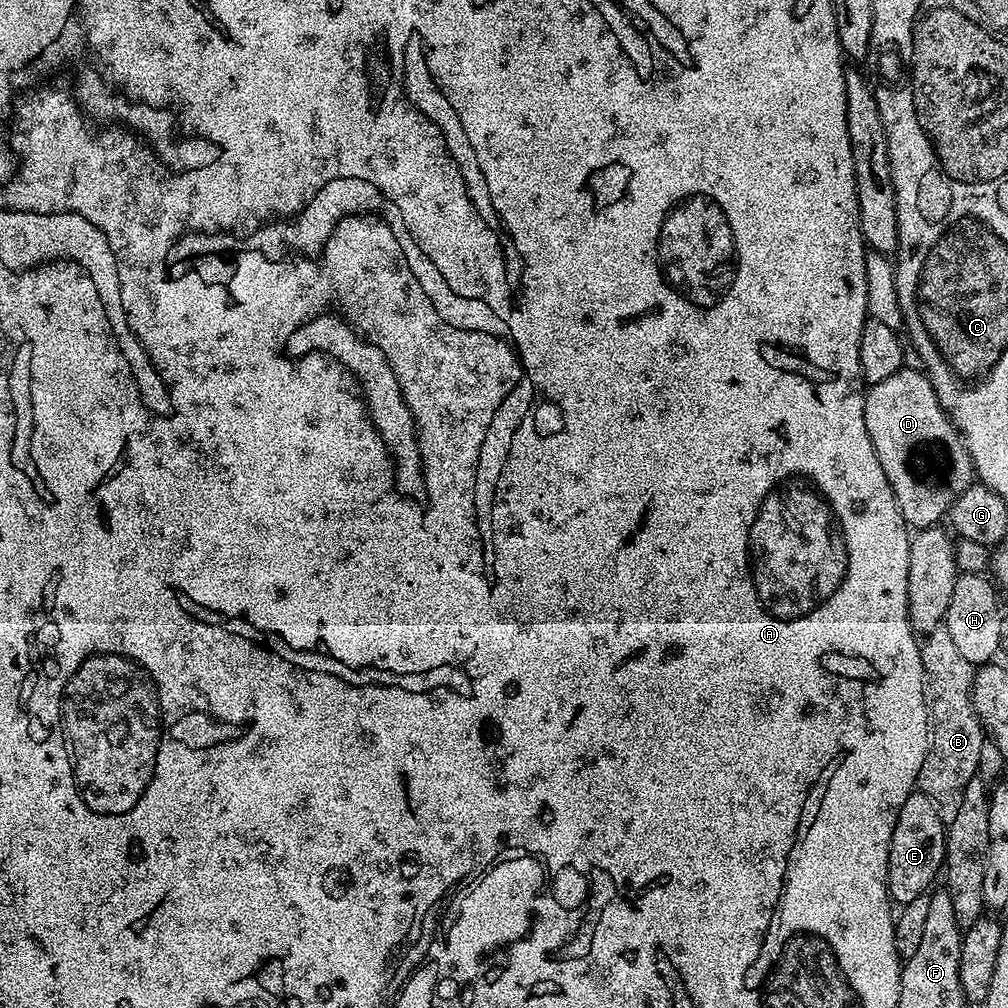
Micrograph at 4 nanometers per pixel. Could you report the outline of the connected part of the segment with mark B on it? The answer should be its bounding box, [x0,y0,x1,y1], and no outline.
[916,628,986,822]

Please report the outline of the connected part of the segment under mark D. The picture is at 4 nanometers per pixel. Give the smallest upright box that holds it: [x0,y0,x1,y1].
[864,367,974,530]

